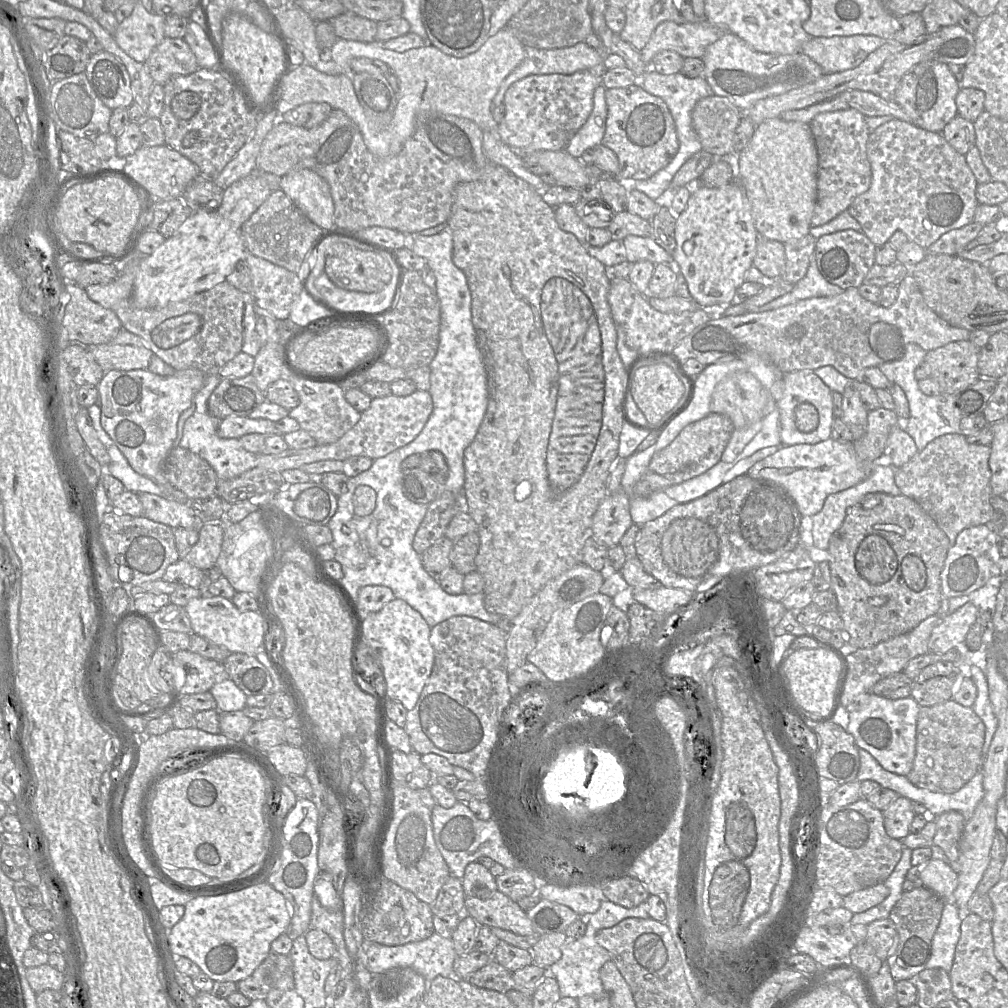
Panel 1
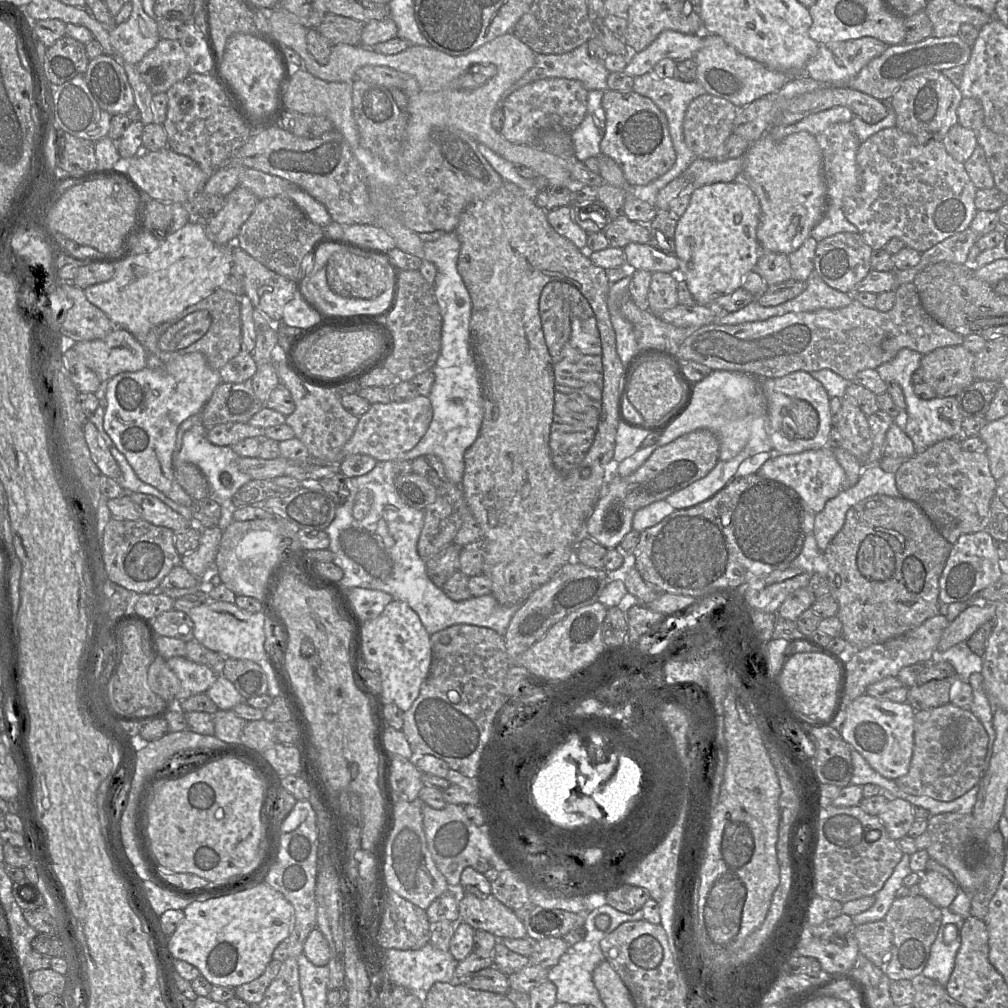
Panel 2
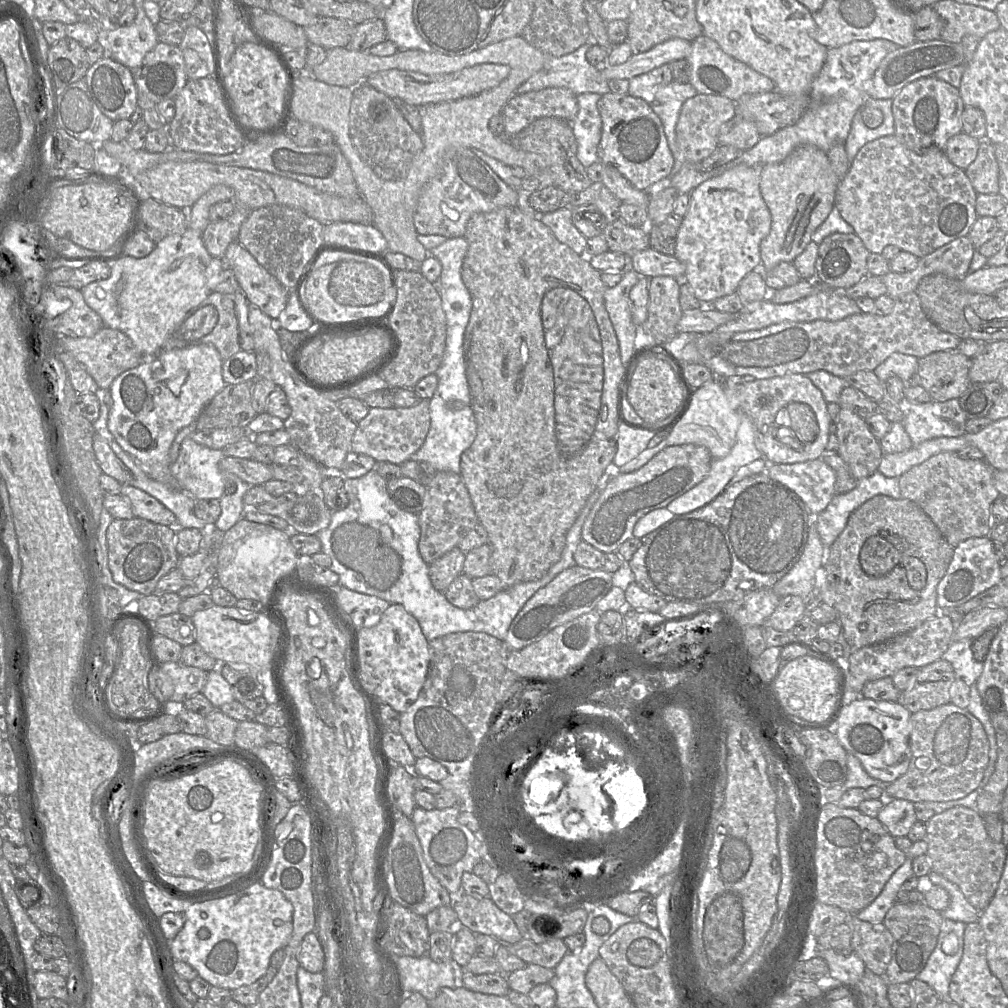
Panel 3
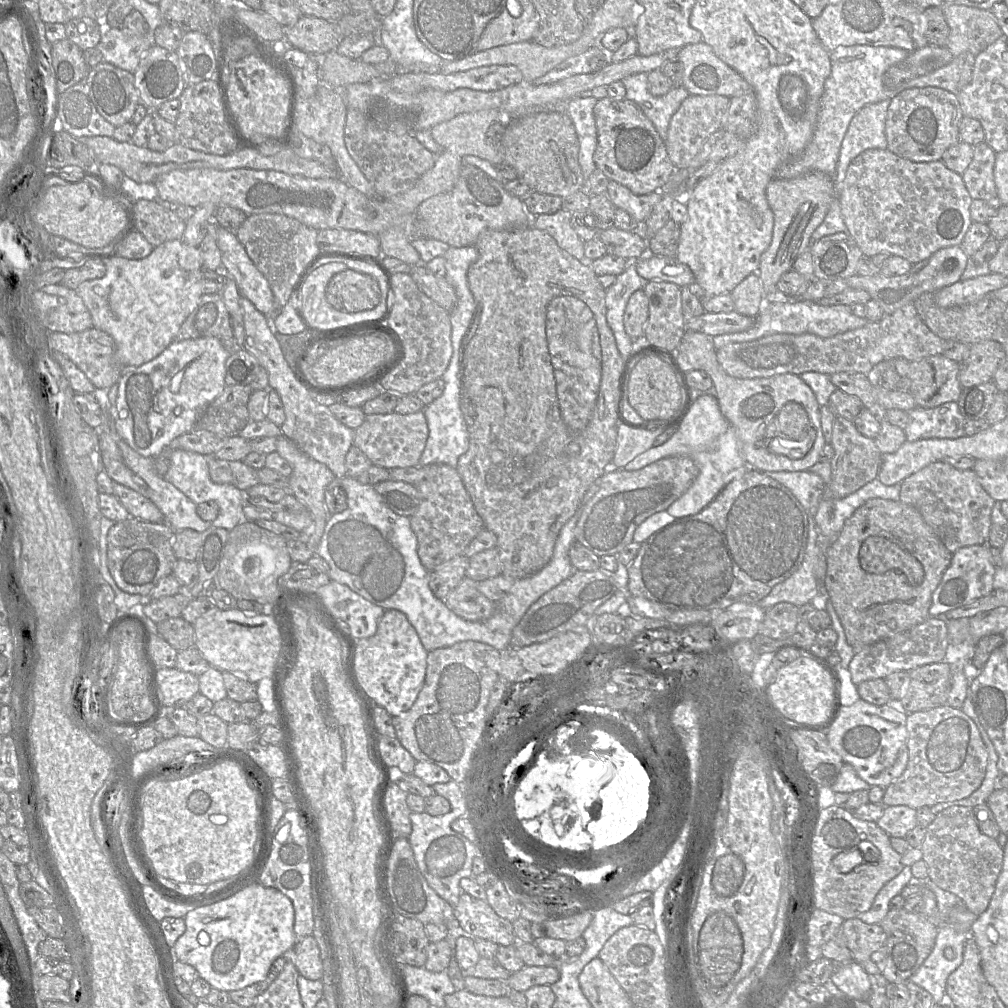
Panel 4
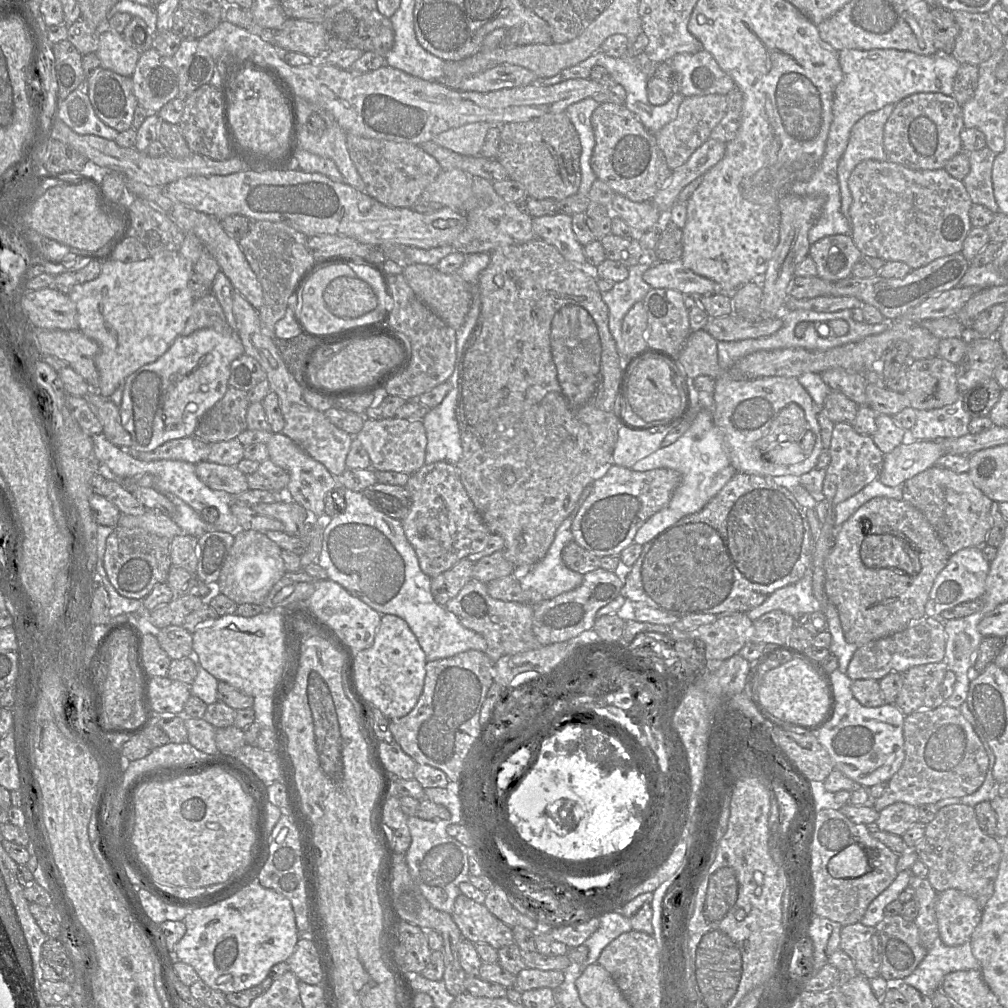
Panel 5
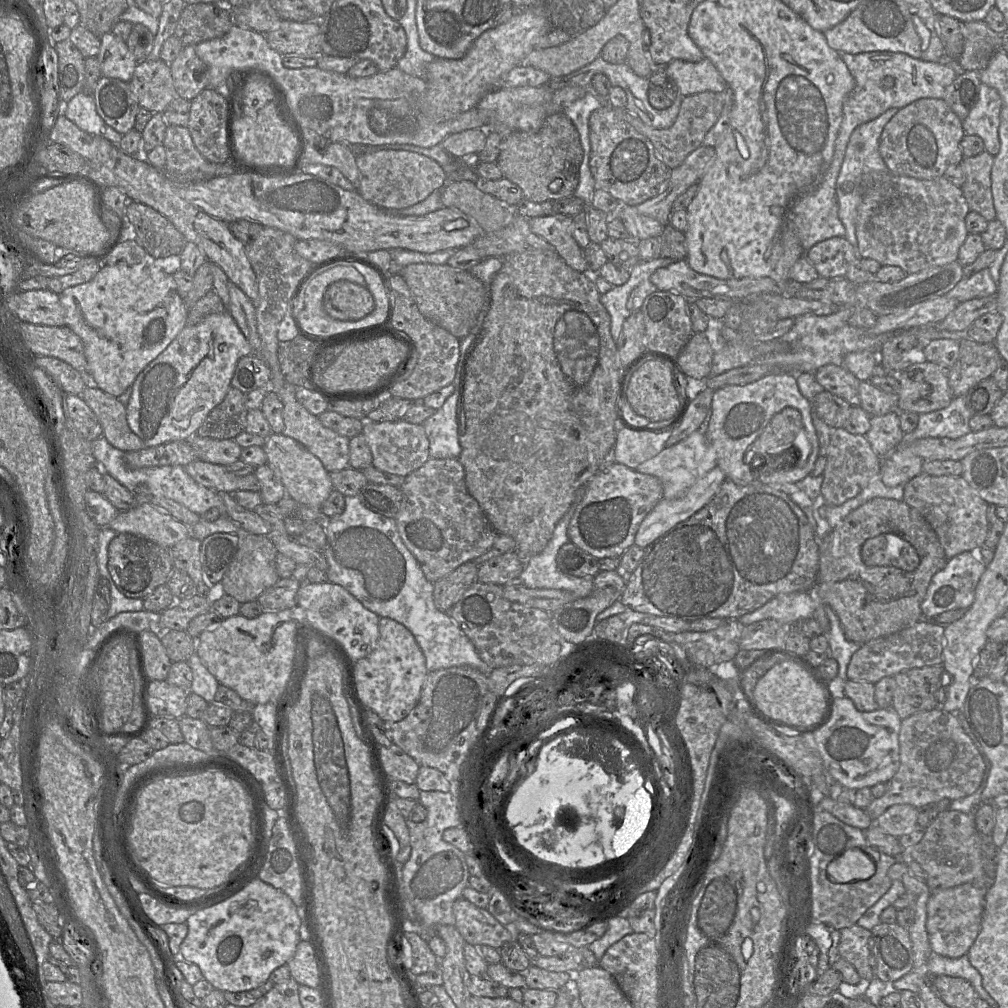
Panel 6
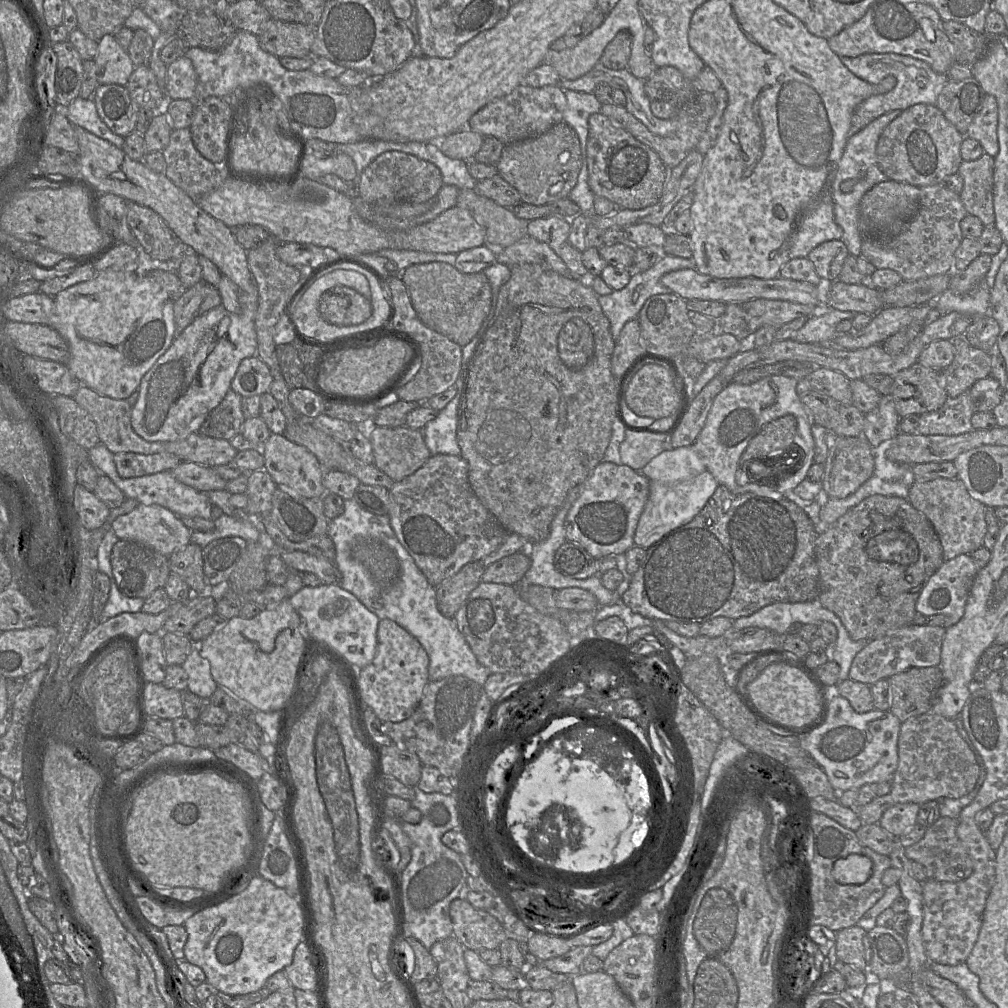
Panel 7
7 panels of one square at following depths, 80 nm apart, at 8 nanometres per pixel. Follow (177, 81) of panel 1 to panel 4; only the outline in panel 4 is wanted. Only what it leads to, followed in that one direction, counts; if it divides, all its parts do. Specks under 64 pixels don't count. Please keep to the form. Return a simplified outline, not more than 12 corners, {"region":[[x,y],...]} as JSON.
{"region":[[215,79],[186,85],[179,144],[216,155],[236,150]]}

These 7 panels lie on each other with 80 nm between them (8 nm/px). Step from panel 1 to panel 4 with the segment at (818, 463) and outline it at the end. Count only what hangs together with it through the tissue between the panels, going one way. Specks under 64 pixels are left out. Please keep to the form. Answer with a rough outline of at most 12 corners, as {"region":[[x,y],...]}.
{"region":[[809,471],[771,472],[808,513],[825,496],[822,478]]}

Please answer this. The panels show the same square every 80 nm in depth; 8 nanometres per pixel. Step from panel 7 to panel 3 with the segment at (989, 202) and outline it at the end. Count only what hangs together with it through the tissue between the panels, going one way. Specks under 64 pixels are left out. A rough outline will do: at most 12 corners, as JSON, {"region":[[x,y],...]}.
{"region":[[980,140],[965,173],[977,194],[999,193],[994,144]]}

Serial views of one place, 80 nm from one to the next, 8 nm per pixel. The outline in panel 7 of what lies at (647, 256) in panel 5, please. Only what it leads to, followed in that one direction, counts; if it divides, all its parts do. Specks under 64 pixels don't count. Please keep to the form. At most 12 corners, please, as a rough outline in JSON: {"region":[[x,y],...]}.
{"region":[[663,254],[626,287],[599,297],[615,342],[648,298],[673,293],[669,272],[695,268],[692,258]]}

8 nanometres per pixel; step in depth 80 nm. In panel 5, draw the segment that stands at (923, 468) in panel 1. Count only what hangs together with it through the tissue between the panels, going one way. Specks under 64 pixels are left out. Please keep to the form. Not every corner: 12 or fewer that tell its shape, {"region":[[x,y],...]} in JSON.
{"region":[[934,465],[903,483],[950,554],[982,547],[993,501]]}

